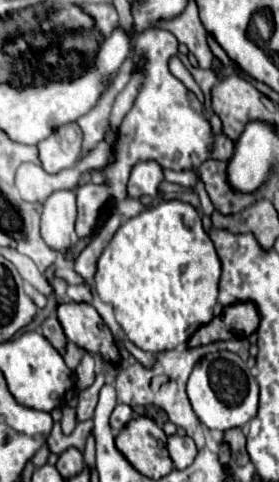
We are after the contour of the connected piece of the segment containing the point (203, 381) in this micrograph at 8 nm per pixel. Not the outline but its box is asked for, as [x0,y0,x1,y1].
[187,350,259,430]

